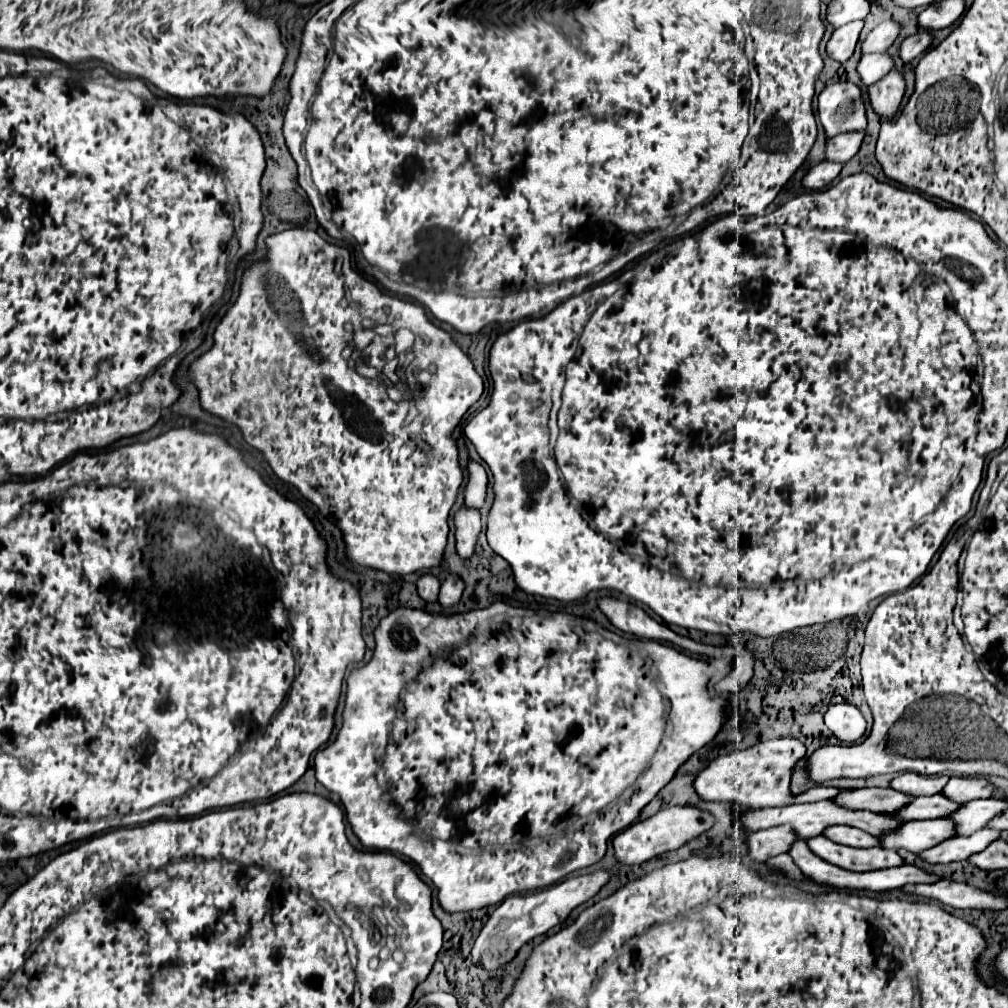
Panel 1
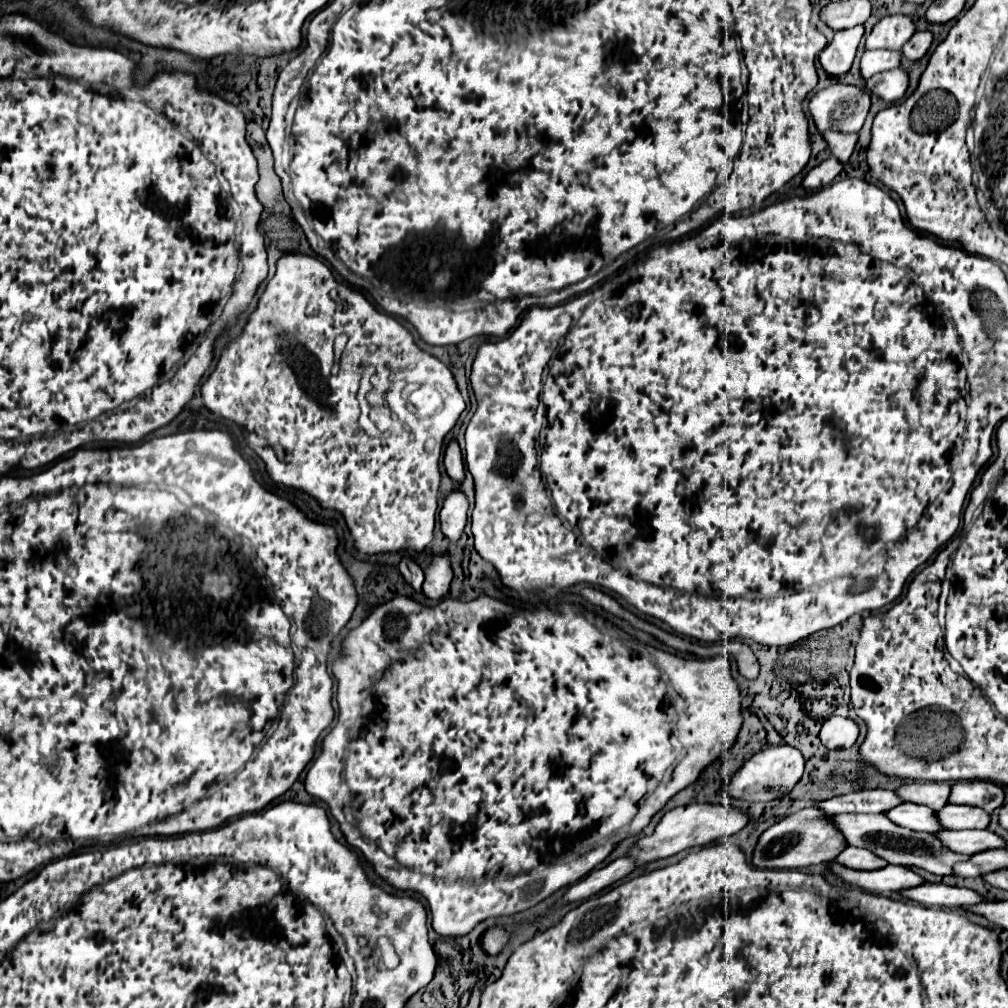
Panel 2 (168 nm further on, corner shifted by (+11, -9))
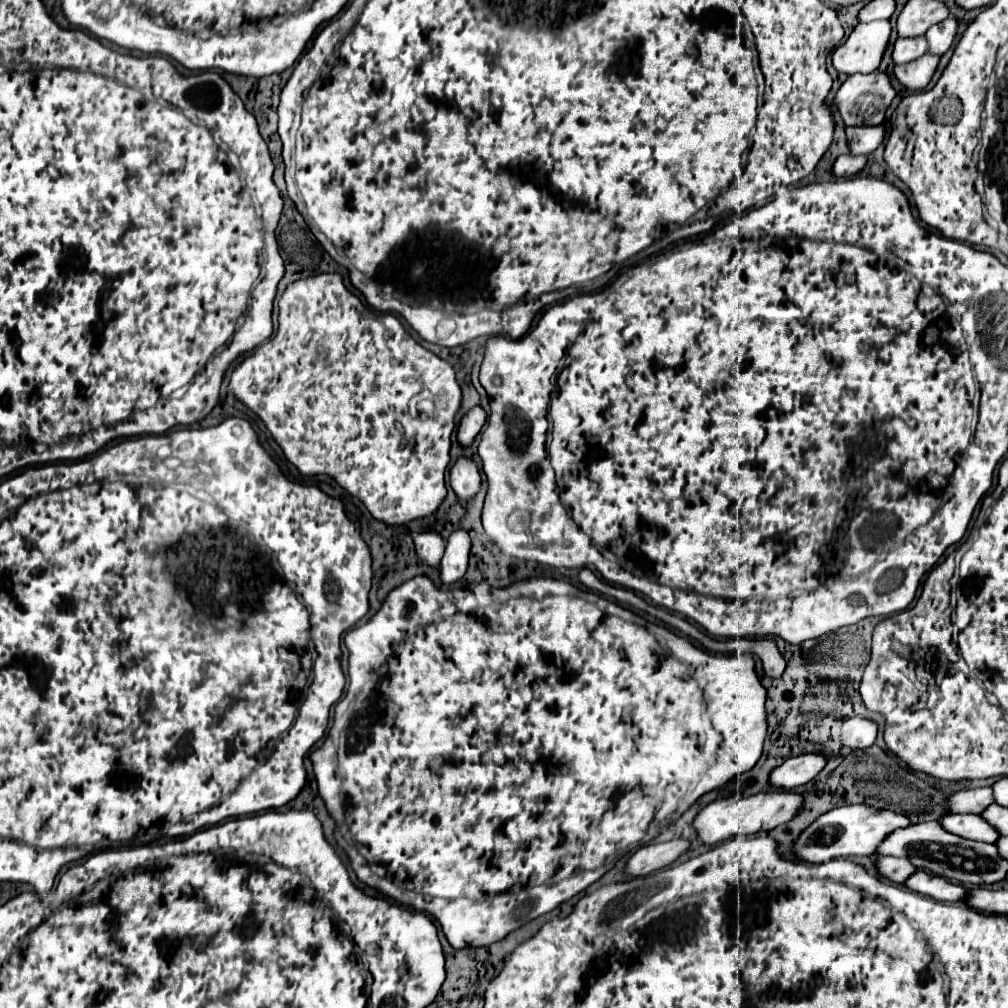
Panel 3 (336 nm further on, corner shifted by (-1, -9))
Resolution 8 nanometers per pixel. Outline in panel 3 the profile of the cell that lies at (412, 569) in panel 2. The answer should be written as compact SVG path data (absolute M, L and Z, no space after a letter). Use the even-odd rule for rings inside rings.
M422 533L422 535L414 535L414 545L416 545L416 555L432 569L440 567L440 559L444 553L444 539L434 533Z

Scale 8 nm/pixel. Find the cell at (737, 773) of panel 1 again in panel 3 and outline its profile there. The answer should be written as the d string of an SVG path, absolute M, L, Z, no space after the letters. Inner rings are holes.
M804 753L788 757L782 765L772 769L770 785L776 789L794 789L810 783L826 765L826 757L820 753Z

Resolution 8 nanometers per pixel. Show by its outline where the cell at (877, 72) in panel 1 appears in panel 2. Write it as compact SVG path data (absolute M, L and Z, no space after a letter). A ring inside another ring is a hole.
M874 49L866 51L862 57L862 77L870 79L872 75L888 69L896 69L900 65L900 51L890 51L890 49Z

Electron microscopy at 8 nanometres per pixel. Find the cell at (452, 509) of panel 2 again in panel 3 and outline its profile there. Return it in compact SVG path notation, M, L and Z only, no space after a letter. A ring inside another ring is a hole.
M462 457L450 469L450 485L452 485L454 493L458 495L458 499L464 499L468 503L480 493L482 477L480 477L476 465L470 459Z

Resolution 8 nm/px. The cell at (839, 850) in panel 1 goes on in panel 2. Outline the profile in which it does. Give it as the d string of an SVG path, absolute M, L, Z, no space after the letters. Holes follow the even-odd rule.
M830 863L830 869L844 883L856 885L860 889L876 891L876 893L888 893L888 895L896 895L898 891L914 889L914 887L926 883L912 869L900 867L900 865L888 865L880 871L848 871L846 867L840 867L838 863Z

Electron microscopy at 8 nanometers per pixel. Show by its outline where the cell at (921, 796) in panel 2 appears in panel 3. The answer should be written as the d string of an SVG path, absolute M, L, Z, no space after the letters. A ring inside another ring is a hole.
M990 787L978 789L960 789L946 795L948 813L982 813L990 803L994 803Z

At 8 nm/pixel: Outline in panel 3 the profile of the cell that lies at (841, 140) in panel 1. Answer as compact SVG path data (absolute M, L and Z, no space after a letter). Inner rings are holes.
M884 125L846 127L846 137L852 155L870 155L884 139Z

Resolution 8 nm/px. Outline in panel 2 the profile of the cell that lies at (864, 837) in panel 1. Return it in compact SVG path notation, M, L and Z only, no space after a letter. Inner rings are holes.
M846 847L838 859L836 859L840 865L848 867L848 869L854 869L854 871L876 871L876 869L882 869L888 865L888 861L880 859L878 855L874 855L872 851L866 851L866 849L856 849L856 847Z

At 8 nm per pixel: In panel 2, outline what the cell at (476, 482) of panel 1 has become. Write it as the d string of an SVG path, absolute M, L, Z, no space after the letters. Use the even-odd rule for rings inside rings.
M452 439L452 441L448 443L446 453L444 453L444 467L446 467L446 473L448 473L456 483L460 483L460 481L464 479L464 463L462 463L458 439Z

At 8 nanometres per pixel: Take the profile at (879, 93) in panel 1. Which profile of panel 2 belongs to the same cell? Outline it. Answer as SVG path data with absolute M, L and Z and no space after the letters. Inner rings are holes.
M900 67L892 69L892 71L882 71L882 73L876 73L874 77L870 77L866 81L866 87L868 87L868 91L872 91L880 99L884 99L886 103L894 103L900 97L904 97L904 93L908 89L908 73Z

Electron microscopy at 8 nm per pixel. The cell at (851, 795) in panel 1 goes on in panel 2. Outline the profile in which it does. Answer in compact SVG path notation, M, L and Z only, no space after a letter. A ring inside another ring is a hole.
M902 803L900 807L894 807L892 811L888 811L886 817L892 819L892 823L900 827L908 827L912 831L924 831L924 833L944 831L944 827L936 817L936 811L916 803Z

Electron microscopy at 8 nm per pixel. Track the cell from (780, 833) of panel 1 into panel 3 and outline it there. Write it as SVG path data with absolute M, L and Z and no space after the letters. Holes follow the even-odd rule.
M844 805L820 815L814 823L810 823L794 841L792 853L798 861L804 863L824 863L840 857L860 857L872 855L876 845L896 827L906 825L906 815L894 811L876 811L866 805Z

